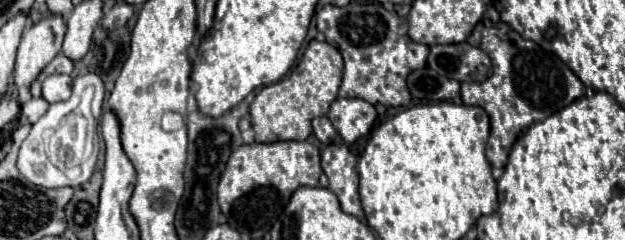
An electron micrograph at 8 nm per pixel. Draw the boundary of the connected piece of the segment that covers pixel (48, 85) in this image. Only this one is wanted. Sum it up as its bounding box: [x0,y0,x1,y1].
[42,74,72,104]

